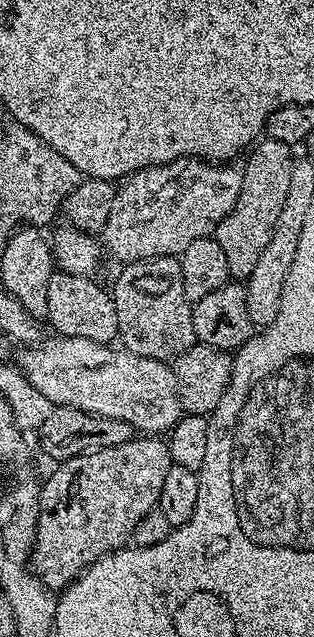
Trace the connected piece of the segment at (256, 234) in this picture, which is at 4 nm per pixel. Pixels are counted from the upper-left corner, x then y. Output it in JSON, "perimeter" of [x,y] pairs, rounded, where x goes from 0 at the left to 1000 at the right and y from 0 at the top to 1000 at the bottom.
{"perimeter":[[[834,218],[793,235],[783,259],[768,261],[771,292],[764,306],[726,338],[688,355],[678,372],[701,381],[726,405],[726,425],[736,436],[780,438],[803,432],[803,419],[841,396],[841,388],[866,375],[879,344],[904,327],[904,311],[917,306],[917,281],[930,276],[930,254],[939,235],[927,229]]]}

